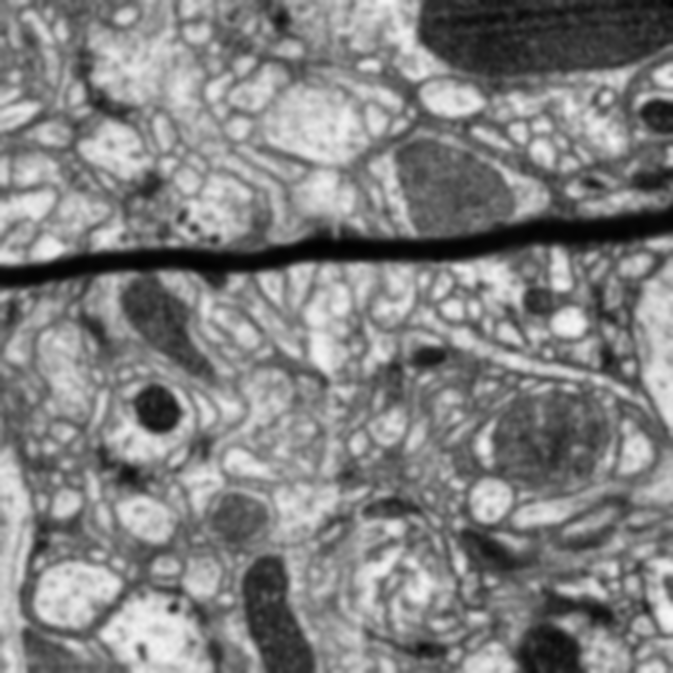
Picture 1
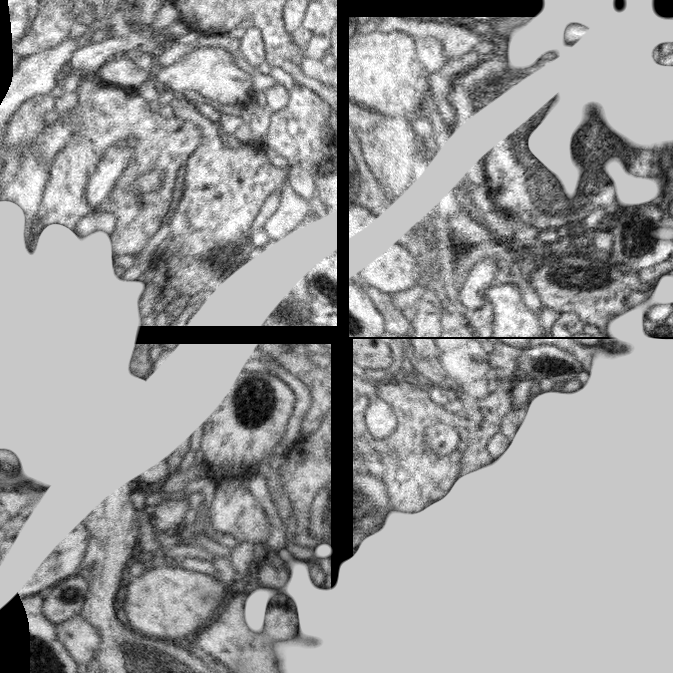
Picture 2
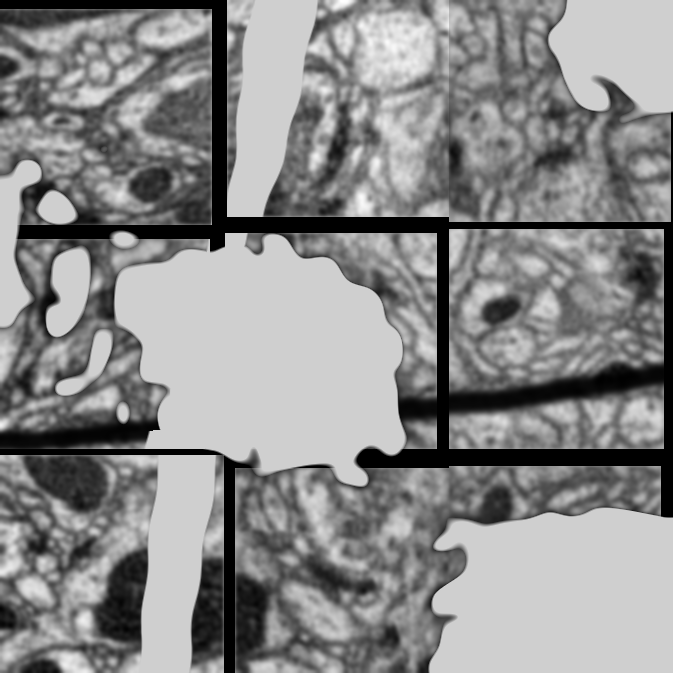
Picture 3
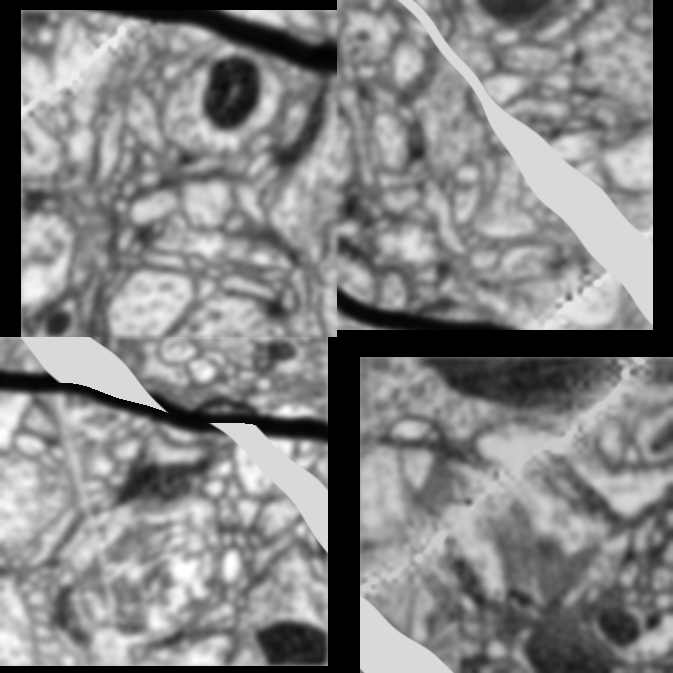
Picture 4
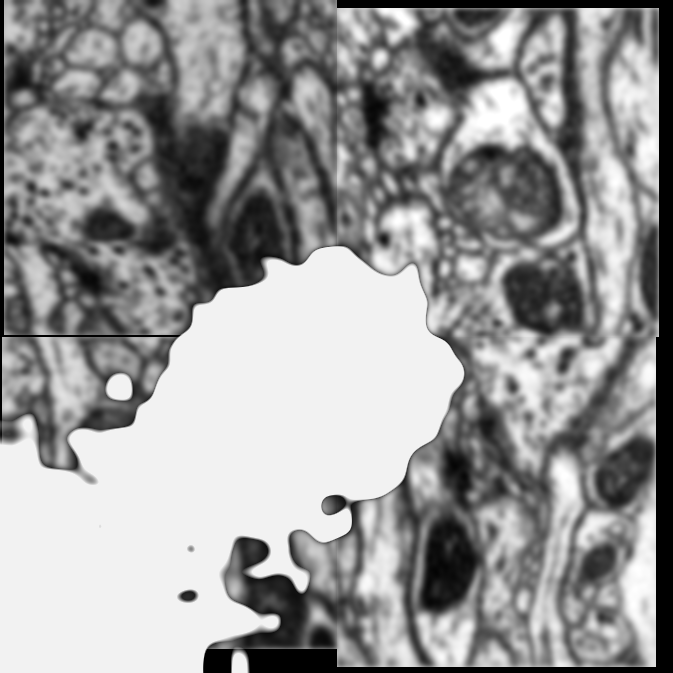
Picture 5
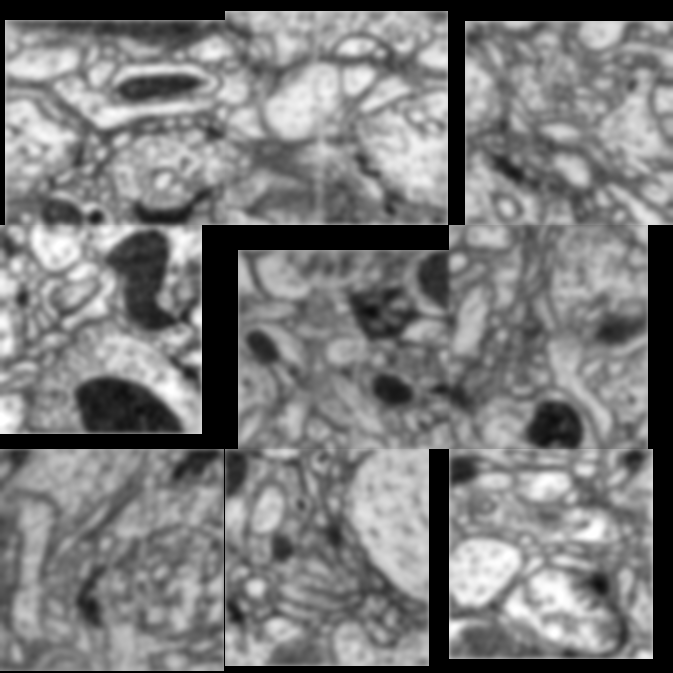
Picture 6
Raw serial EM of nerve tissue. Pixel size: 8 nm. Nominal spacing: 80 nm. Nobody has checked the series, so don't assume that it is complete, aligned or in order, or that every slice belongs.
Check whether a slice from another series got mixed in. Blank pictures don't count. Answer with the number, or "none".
5

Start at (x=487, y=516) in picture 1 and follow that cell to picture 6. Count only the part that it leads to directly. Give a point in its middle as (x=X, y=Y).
(x=56, y=241)

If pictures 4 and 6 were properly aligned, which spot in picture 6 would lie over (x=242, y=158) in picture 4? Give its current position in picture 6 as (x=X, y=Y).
(x=576, y=461)

